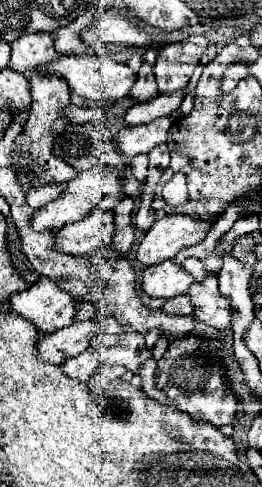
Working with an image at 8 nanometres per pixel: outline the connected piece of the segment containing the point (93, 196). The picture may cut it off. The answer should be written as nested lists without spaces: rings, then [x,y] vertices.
[[[92,167],[88,171],[80,171],[78,177],[68,181],[68,189],[58,199],[38,209],[32,219],[32,227],[34,229],[60,229],[68,223],[76,223],[84,219],[88,213],[92,213],[92,209],[98,209],[98,207],[112,209],[122,197],[124,193],[122,193],[122,181],[118,177],[118,171],[116,169],[100,171],[100,167]]]

